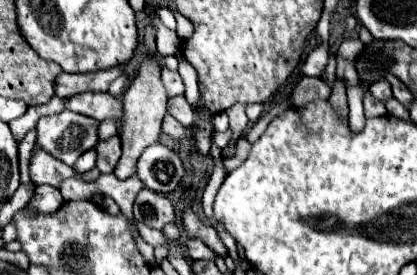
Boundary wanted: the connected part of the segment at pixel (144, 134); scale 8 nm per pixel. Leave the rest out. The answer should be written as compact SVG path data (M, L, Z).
M146 57L140 65L138 75L134 77L134 81L130 83L128 91L124 93L124 119L122 119L122 157L114 169L114 175L118 179L128 179L136 173L136 161L140 157L140 153L158 141L160 137L160 123L162 117L166 115L166 107L168 107L168 95L166 89L160 81L160 61L154 57Z

